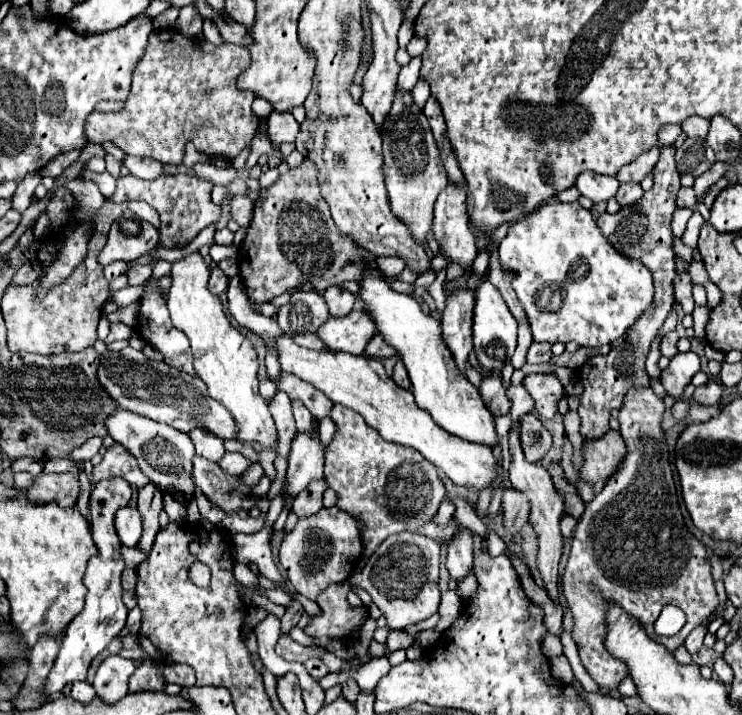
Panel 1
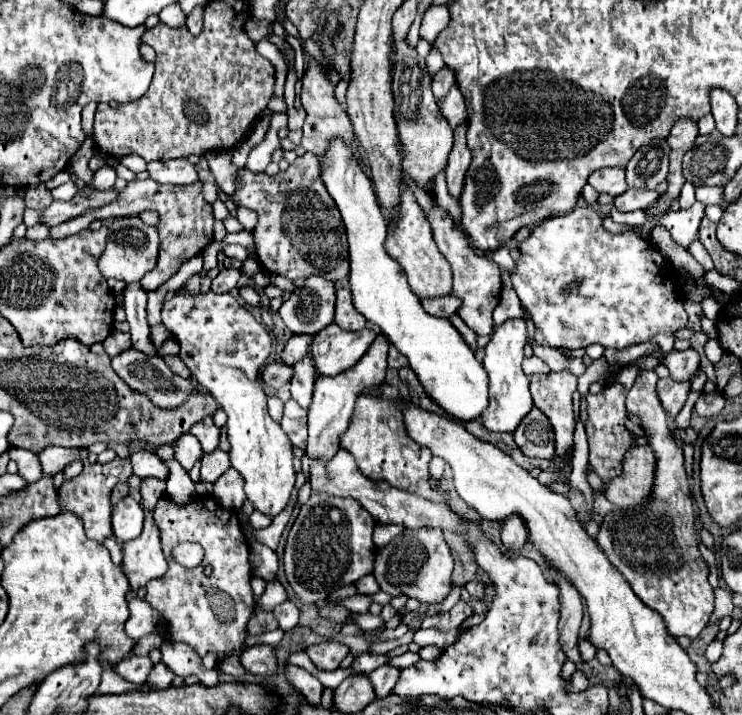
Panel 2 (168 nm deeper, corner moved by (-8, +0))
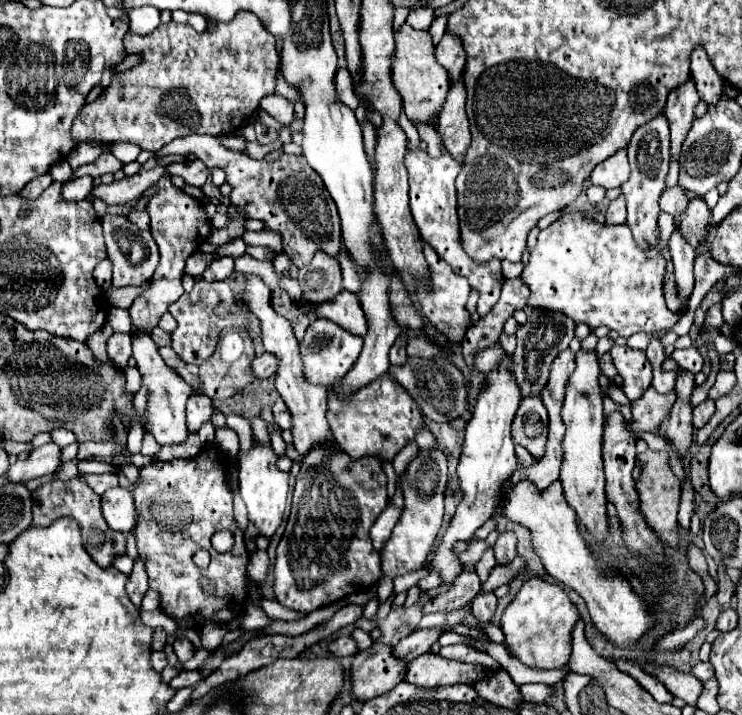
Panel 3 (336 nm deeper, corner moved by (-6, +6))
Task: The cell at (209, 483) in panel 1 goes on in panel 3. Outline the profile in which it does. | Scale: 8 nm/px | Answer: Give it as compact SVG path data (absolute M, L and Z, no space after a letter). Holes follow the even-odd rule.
M136 334L132 336L132 348L134 348L134 360L138 364L138 370L142 374L142 384L148 388L148 404L146 404L146 416L144 426L148 434L156 438L158 444L180 444L188 436L186 428L186 412L184 404L188 396L192 394L190 384L186 384L176 370L172 370L158 354L156 344L148 334Z

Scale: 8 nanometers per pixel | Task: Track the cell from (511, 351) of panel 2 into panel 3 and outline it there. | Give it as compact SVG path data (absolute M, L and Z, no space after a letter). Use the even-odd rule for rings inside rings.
M504 358L496 370L492 370L488 374L488 380L486 380L486 386L484 390L480 392L480 398L478 398L478 404L476 404L476 410L474 410L474 416L472 420L466 424L466 440L464 440L464 446L462 446L462 454L460 454L460 462L458 462L458 478L460 478L460 488L462 488L462 502L458 504L456 508L456 514L452 516L450 520L450 526L446 528L446 532L440 536L438 544L436 544L436 550L432 552L432 560L430 560L430 566L434 570L440 572L442 576L442 584L448 584L452 586L456 576L464 570L464 564L458 560L458 556L454 554L454 544L456 542L470 542L474 538L474 532L486 522L492 518L492 514L496 512L498 504L502 502L502 490L504 486L510 482L512 474L516 468L520 468L520 462L514 454L514 442L512 442L512 436L510 436L510 424L512 424L512 418L520 406L520 390L518 390L518 384L516 384L516 378L512 372L508 372L510 368L514 368L514 362L512 358Z

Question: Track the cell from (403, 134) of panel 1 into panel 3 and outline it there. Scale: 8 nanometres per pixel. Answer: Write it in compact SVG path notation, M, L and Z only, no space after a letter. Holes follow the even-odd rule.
M404 24L396 34L396 62L392 70L392 82L404 100L404 112L412 122L428 122L436 118L442 110L444 98L448 94L448 70L436 62L434 42L430 34L414 30L412 26Z

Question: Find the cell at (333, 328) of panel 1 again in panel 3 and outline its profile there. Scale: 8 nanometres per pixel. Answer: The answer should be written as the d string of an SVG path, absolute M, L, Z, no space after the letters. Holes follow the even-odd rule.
M316 318L306 328L304 340L298 344L298 348L300 348L300 358L304 364L306 380L310 380L310 384L332 386L334 382L344 378L344 374L348 374L348 370L358 360L360 350L362 350L362 338L346 332L344 328L340 328L338 324L334 324L326 318Z

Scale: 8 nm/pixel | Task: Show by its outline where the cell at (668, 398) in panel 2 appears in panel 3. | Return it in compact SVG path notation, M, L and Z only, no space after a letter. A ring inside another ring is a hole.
M652 386L638 400L632 400L630 404L632 420L628 422L628 428L634 440L638 440L640 432L654 432L658 424L670 414L674 402L676 402L674 394L662 396Z

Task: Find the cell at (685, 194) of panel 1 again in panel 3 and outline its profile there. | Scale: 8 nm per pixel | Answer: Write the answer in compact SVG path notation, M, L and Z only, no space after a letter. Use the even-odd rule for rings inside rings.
M678 186L674 188L666 188L660 196L660 208L666 214L672 216L680 216L684 212L684 206L688 206L688 198L684 194L684 190L680 190Z

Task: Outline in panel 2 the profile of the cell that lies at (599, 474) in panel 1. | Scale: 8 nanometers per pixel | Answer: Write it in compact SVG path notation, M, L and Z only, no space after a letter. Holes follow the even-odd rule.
M648 444L630 446L622 460L622 470L614 480L604 482L602 494L620 508L636 508L652 490L654 452Z

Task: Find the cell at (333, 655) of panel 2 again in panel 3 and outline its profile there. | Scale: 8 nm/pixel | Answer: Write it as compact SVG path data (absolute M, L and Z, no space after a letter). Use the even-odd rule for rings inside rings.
M342 636L342 638L336 638L332 644L330 644L330 652L332 656L336 658L344 658L344 656L354 656L358 652L358 644L354 638L350 636Z

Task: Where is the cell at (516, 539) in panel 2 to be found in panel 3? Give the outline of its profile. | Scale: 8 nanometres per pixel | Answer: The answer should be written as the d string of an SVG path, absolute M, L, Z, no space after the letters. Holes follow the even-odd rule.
M502 532L494 544L496 564L508 564L516 556L516 536L512 532Z

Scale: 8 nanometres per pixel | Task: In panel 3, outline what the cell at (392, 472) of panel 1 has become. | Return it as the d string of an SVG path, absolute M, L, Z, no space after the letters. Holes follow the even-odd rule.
M388 376L388 396L382 392L382 378L356 390L350 398L340 398L334 390L328 390L326 418L336 442L344 452L348 452L352 458L376 454L380 460L392 460L424 424L420 408L392 376Z

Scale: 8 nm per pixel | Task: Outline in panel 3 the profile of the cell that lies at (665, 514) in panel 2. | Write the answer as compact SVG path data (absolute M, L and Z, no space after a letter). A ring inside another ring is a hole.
M614 346L610 350L614 358L614 366L618 368L618 374L624 378L624 394L630 400L636 400L642 396L642 392L652 384L652 366L644 352L632 350L628 346Z

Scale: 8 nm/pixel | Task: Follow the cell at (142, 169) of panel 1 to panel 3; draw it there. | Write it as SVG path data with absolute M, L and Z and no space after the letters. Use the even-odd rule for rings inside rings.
M192 160L188 164L170 164L168 170L172 176L180 176L186 184L192 184L196 188L202 188L210 174L210 170L200 160Z

